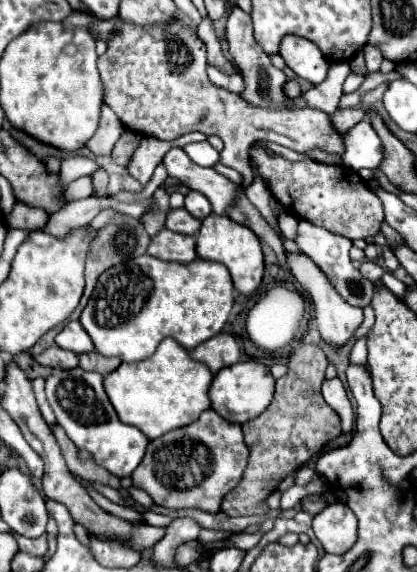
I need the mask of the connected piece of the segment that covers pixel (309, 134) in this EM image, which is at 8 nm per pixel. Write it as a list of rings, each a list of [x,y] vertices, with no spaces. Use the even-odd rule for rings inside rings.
[[[116,19],[108,49],[98,57],[98,69],[106,87],[104,103],[118,115],[126,129],[162,141],[174,141],[192,131],[216,135],[224,141],[220,161],[244,177],[242,187],[254,177],[249,162],[250,145],[254,141],[272,141],[298,153],[320,149],[342,157],[346,151],[344,137],[322,111],[260,109],[244,103],[240,95],[212,85],[206,75],[204,41],[178,21],[130,25]]]

